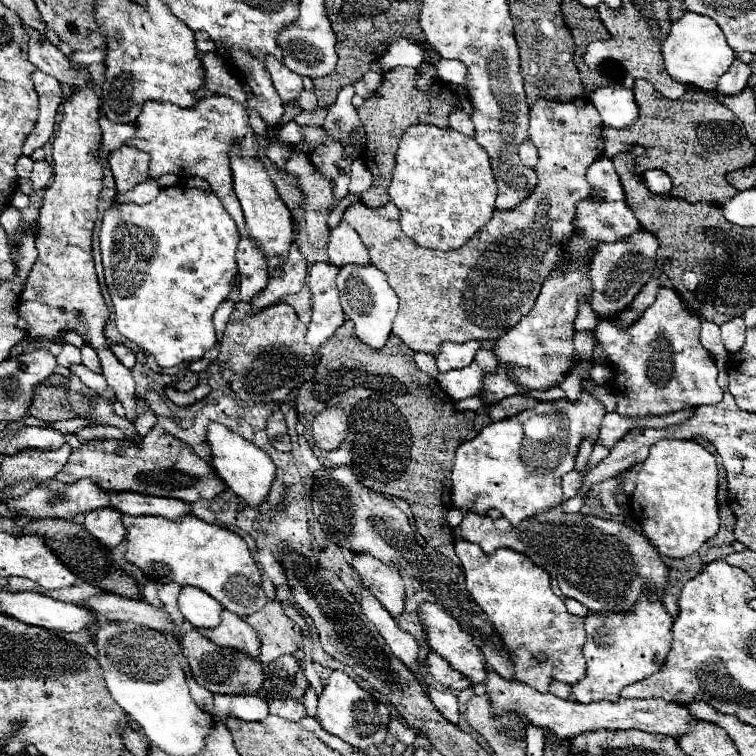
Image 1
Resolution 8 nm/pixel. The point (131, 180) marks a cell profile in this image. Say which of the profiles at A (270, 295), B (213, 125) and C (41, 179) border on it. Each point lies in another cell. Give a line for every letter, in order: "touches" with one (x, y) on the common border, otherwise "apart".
A: apart
B: touches (139, 149)
C: apart

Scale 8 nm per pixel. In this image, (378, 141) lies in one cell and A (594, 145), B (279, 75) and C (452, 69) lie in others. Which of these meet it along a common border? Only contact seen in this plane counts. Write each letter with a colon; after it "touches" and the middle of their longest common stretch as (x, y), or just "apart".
A: touches (374, 208)
B: apart
C: touches (442, 80)

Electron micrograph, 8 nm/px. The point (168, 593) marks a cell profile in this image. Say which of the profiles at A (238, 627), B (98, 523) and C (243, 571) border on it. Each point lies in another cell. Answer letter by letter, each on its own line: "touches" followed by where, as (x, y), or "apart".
A: apart
B: apart
C: touches (169, 582)

